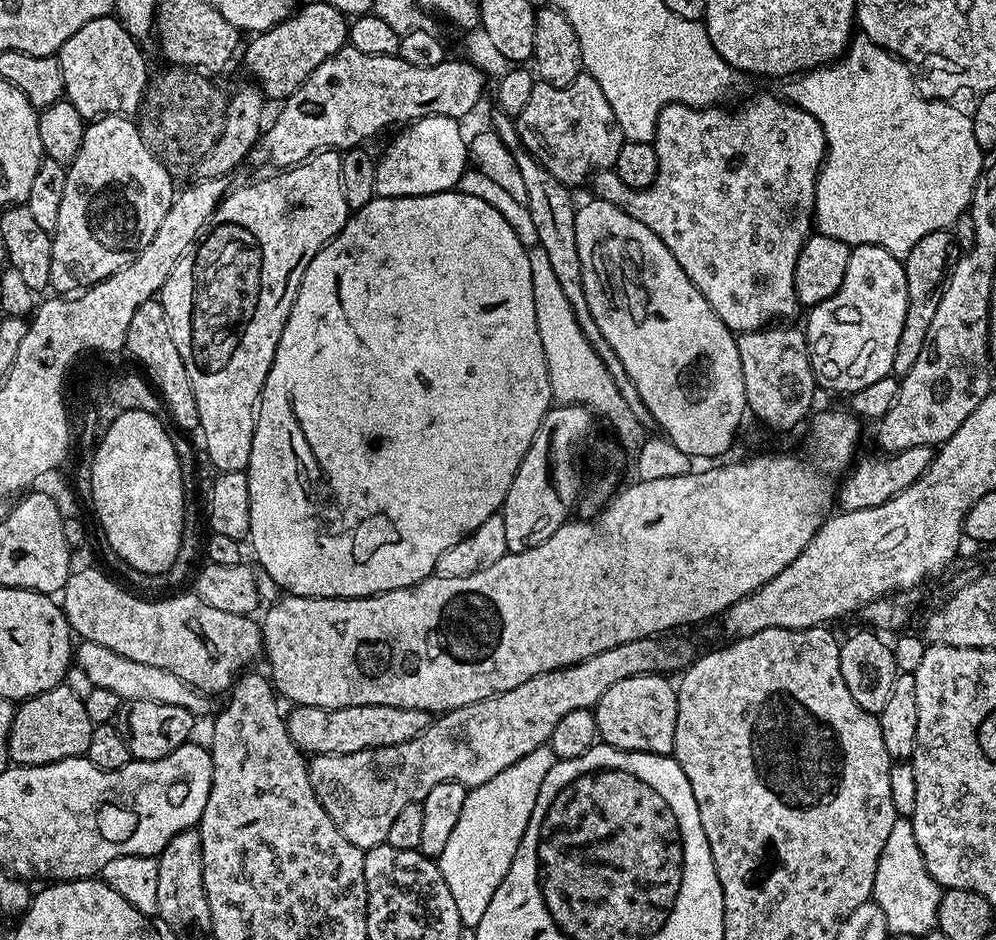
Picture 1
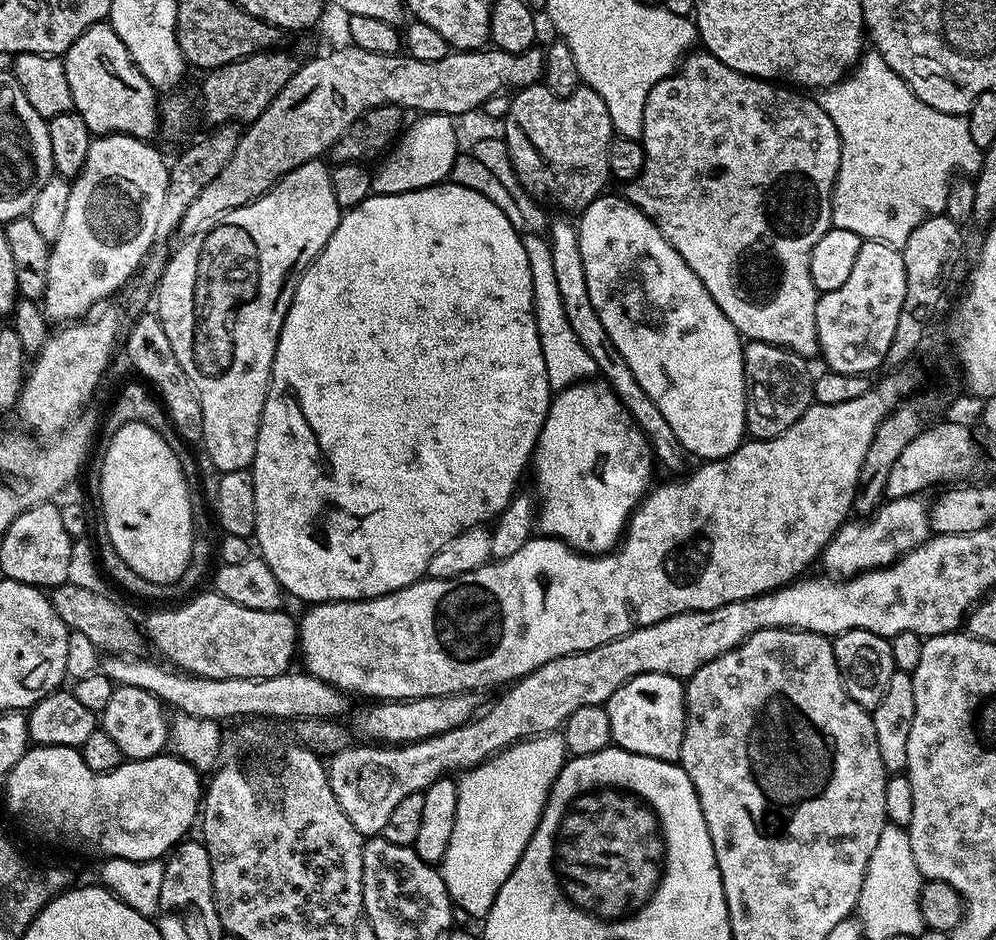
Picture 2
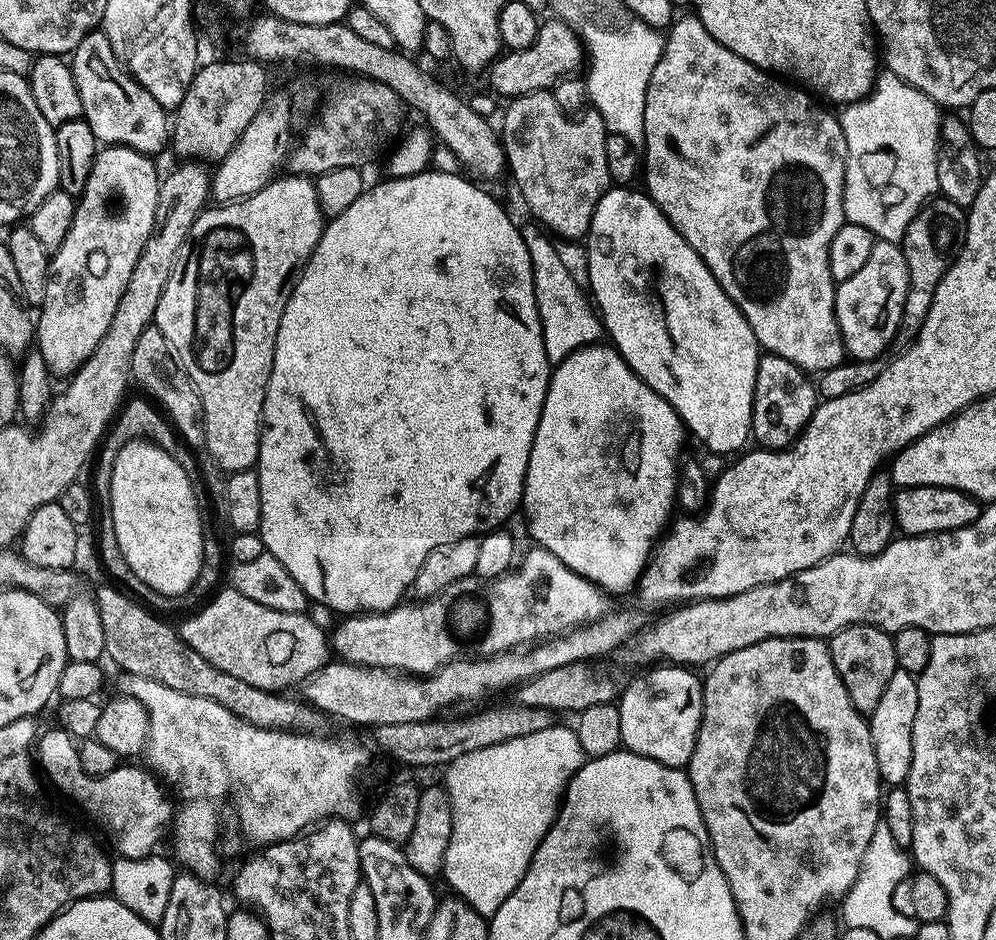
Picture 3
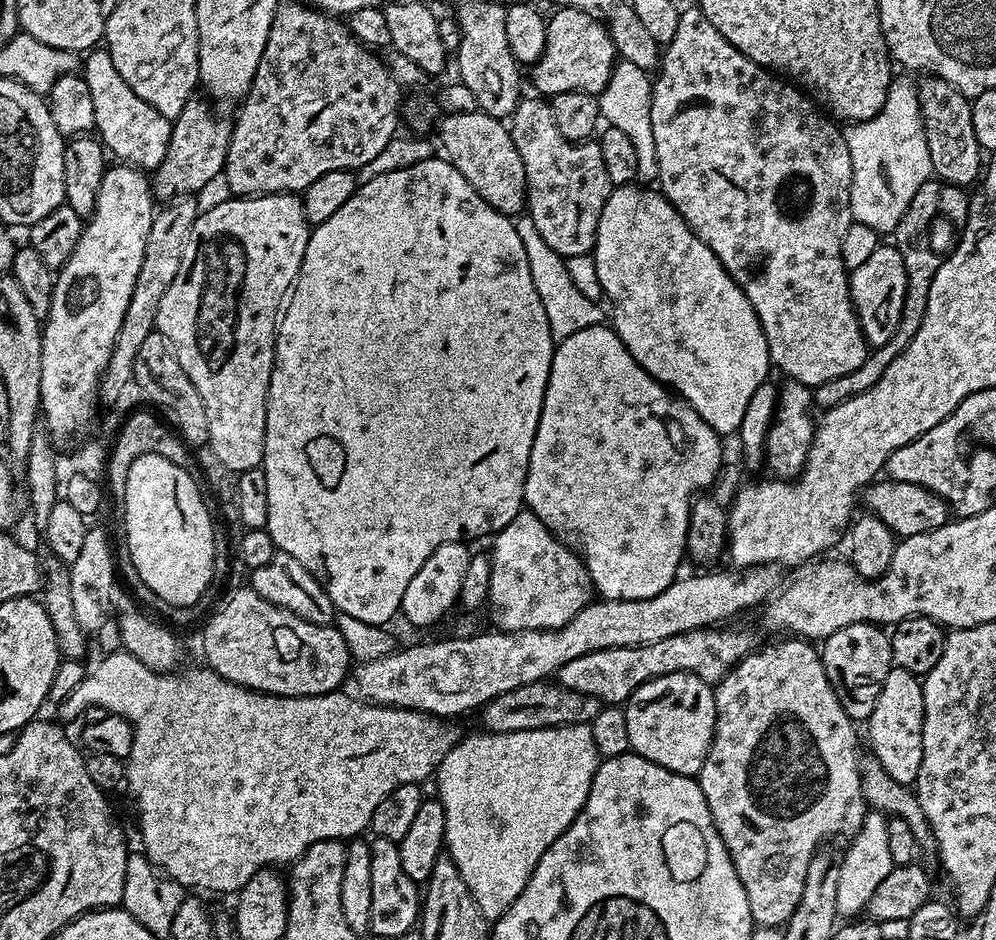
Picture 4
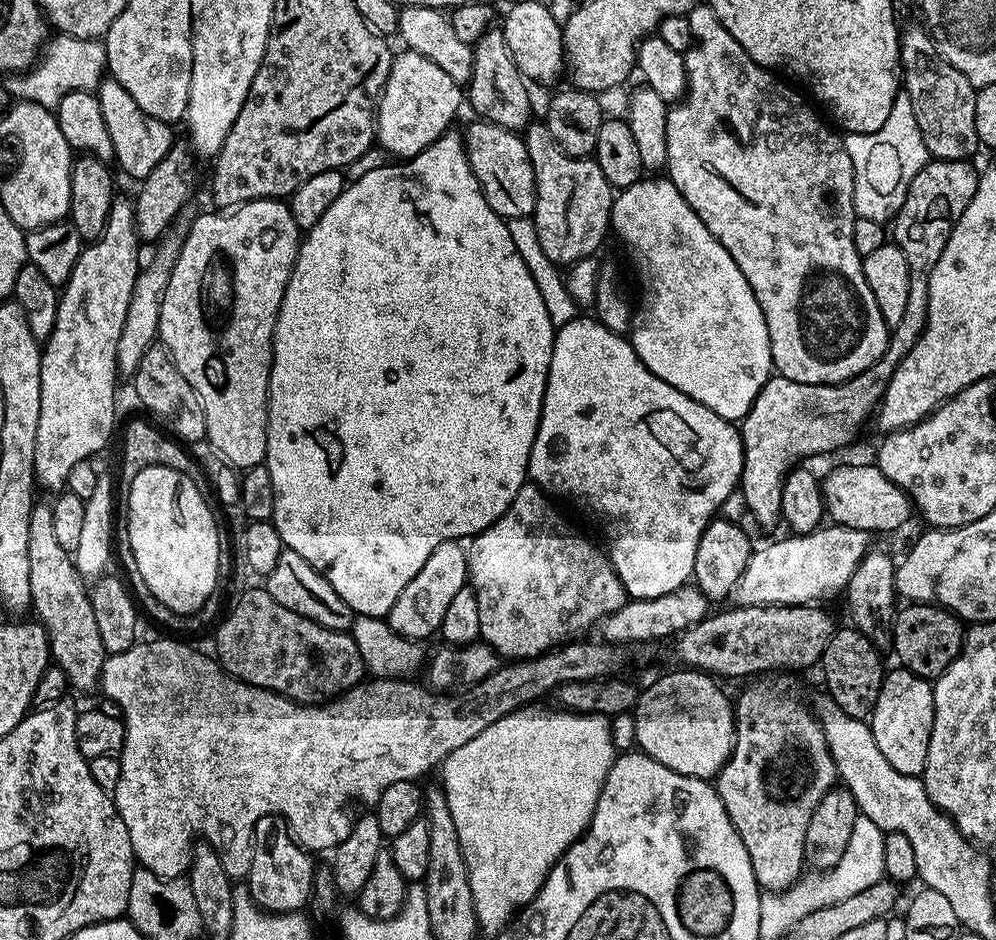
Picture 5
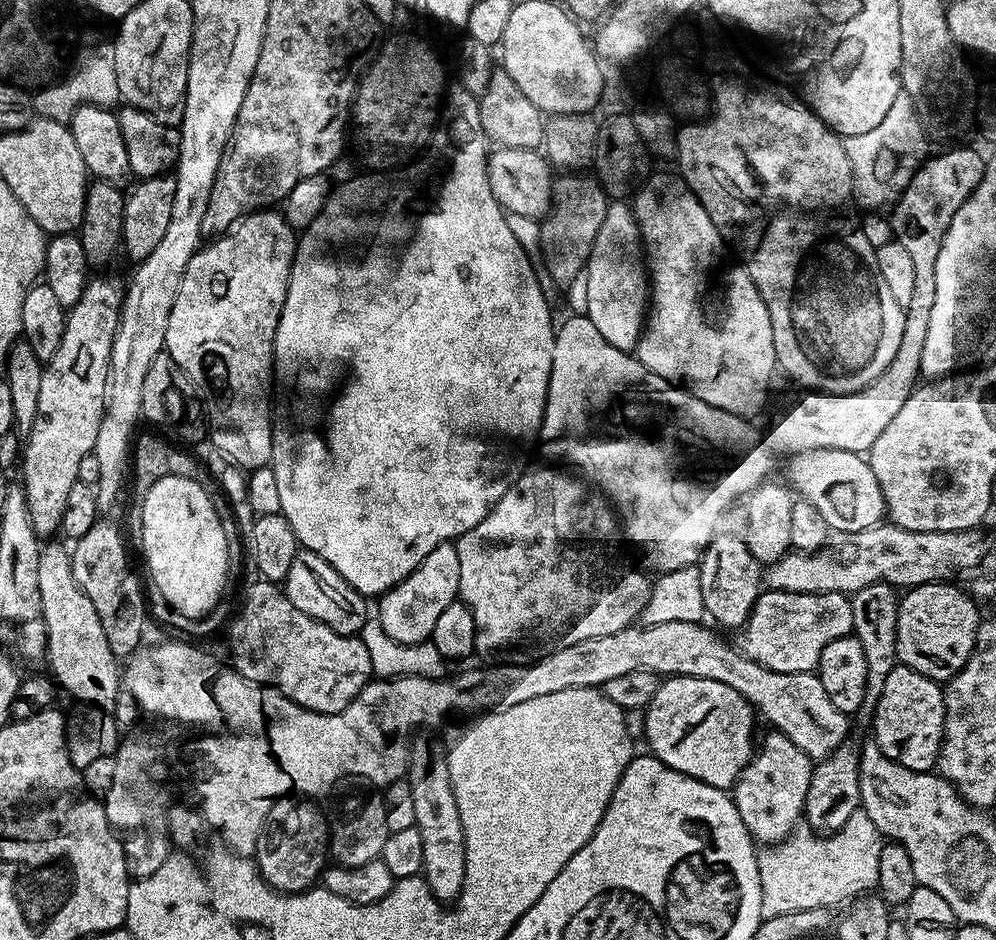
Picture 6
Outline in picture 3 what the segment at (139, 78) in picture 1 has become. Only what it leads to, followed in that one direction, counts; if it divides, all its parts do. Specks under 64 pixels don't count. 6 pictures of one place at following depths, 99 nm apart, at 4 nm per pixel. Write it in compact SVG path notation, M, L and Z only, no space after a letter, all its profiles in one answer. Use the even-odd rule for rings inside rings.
M103 30L86 34L70 54L70 63L78 86L78 98L82 98L82 118L90 122L90 130L94 130L97 142L104 146L133 148L150 157L169 147L169 113L150 98L147 90L133 76L129 76Z

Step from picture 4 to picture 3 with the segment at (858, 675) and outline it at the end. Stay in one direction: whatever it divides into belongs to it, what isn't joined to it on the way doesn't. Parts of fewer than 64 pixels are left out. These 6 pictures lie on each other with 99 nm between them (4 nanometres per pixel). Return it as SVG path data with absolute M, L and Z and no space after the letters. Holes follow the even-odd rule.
M852 624L832 635L830 647L834 670L838 670L838 678L842 678L850 702L854 702L859 712L871 714L882 698L882 690L886 690L886 682L890 682L890 674L897 669L893 637L872 624Z

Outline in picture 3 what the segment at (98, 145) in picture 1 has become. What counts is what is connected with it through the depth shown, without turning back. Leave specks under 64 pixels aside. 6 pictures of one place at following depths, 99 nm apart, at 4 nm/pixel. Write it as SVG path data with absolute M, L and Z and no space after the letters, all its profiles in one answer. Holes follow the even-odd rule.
M104 146L97 151L96 161L90 170L90 178L86 178L84 192L76 200L76 213L70 222L70 230L66 234L62 246L51 253L48 266L48 281L46 282L46 290L44 291L44 303L39 305L38 308L34 344L42 354L42 358L46 358L46 366L52 372L53 377L60 378L60 376L64 376L63 378L68 378L76 373L88 361L90 354L94 354L94 350L98 346L102 334L106 334L106 326L110 326L110 318L114 316L114 310L118 308L118 302L126 290L126 282L130 282L130 274L134 270L134 266L146 246L146 238L150 238L152 227L154 226L154 214L158 206L158 190L160 189L161 181L161 177L159 175L156 176L156 162L153 157L143 156L141 152L133 148Z

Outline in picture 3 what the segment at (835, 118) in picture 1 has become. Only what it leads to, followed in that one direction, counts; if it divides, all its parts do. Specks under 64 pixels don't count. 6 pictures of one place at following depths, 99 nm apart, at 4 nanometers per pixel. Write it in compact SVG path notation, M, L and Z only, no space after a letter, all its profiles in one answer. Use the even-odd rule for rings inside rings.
M884 70L877 75L875 88L873 88L864 99L847 105L847 107L839 113L838 119L842 126L842 130L846 134L846 150L848 151L846 166L844 167L845 221L850 224L857 224L858 226L866 226L866 230L870 230L877 240L891 240L893 242L903 241L904 231L910 226L910 222L915 218L916 213L924 207L927 201L933 199L938 192L938 162L936 161L936 155L940 149L941 109L929 96L922 94L922 90L910 86L902 78L895 76L893 72Z

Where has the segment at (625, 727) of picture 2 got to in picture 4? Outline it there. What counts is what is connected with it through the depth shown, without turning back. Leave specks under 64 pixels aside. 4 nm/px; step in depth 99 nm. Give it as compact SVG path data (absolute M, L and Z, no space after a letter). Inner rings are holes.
M689 672L666 674L638 686L623 709L631 751L674 774L699 777L716 733L713 685Z

